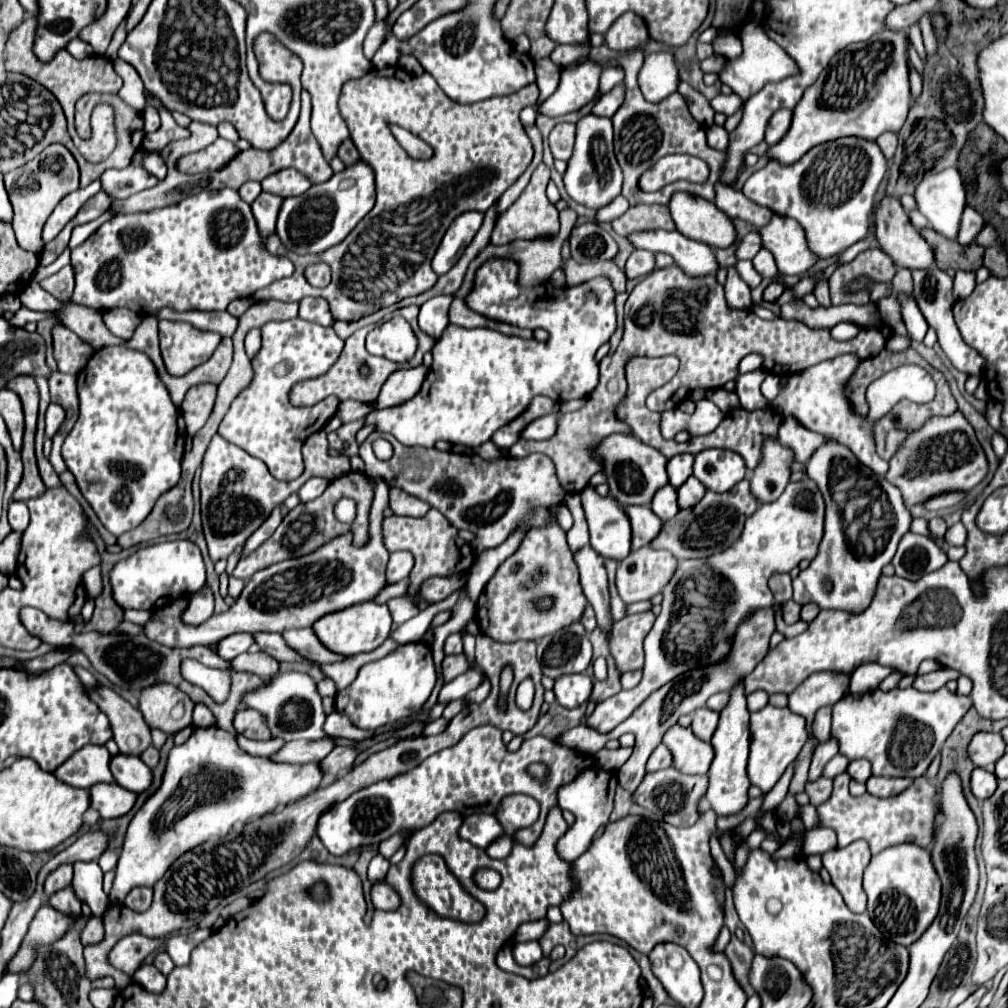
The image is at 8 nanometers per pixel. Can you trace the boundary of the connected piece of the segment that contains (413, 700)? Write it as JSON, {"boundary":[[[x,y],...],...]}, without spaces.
{"boundary":[[[424,641],[406,643],[388,653],[386,657],[366,663],[354,683],[348,689],[336,693],[336,711],[350,717],[350,721],[364,729],[376,731],[388,723],[396,723],[406,715],[412,715],[426,703],[436,685],[436,669],[432,661],[432,649]]]}

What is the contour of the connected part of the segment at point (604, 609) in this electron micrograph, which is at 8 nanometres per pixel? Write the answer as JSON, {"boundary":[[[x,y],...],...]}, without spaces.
{"boundary":[[[584,545],[582,549],[574,551],[574,561],[580,569],[582,591],[588,599],[588,603],[596,611],[598,625],[602,627],[604,633],[608,633],[612,619],[610,619],[610,611],[608,611],[610,599],[608,599],[608,577],[606,577],[606,569],[604,569],[604,559],[590,545]]]}

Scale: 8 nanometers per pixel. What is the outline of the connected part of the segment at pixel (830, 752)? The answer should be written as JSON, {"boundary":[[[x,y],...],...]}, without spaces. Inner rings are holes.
{"boundary":[[[830,737],[828,741],[822,741],[820,745],[816,745],[814,749],[814,757],[812,757],[812,765],[810,765],[810,773],[808,779],[818,779],[818,775],[822,775],[824,765],[838,753],[838,743],[834,737]]]}

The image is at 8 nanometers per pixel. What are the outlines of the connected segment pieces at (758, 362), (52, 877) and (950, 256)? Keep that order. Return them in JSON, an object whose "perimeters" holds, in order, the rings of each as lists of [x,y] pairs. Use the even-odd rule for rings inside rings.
{"perimeters":[[[[752,353],[752,355],[748,355],[748,357],[742,359],[742,363],[740,363],[740,373],[746,373],[746,371],[758,369],[758,367],[762,367],[762,355]]],[[[60,865],[54,871],[48,873],[46,883],[44,883],[44,891],[46,895],[52,895],[54,891],[58,891],[58,887],[66,887],[66,883],[72,881],[72,865]]],[[[922,229],[922,237],[928,241],[928,245],[934,251],[934,261],[940,269],[962,269],[962,271],[976,271],[982,267],[984,247],[978,243],[972,243],[968,247],[962,247],[956,241],[946,239],[944,235],[938,235],[934,229]]]]}

